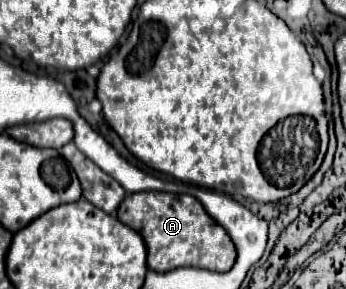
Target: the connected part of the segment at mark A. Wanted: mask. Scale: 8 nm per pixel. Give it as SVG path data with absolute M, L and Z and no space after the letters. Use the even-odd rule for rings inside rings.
M135 192L125 196L117 218L143 236L147 244L147 264L155 272L167 272L179 266L227 272L235 264L237 250L229 234L205 212L203 204L189 194Z

